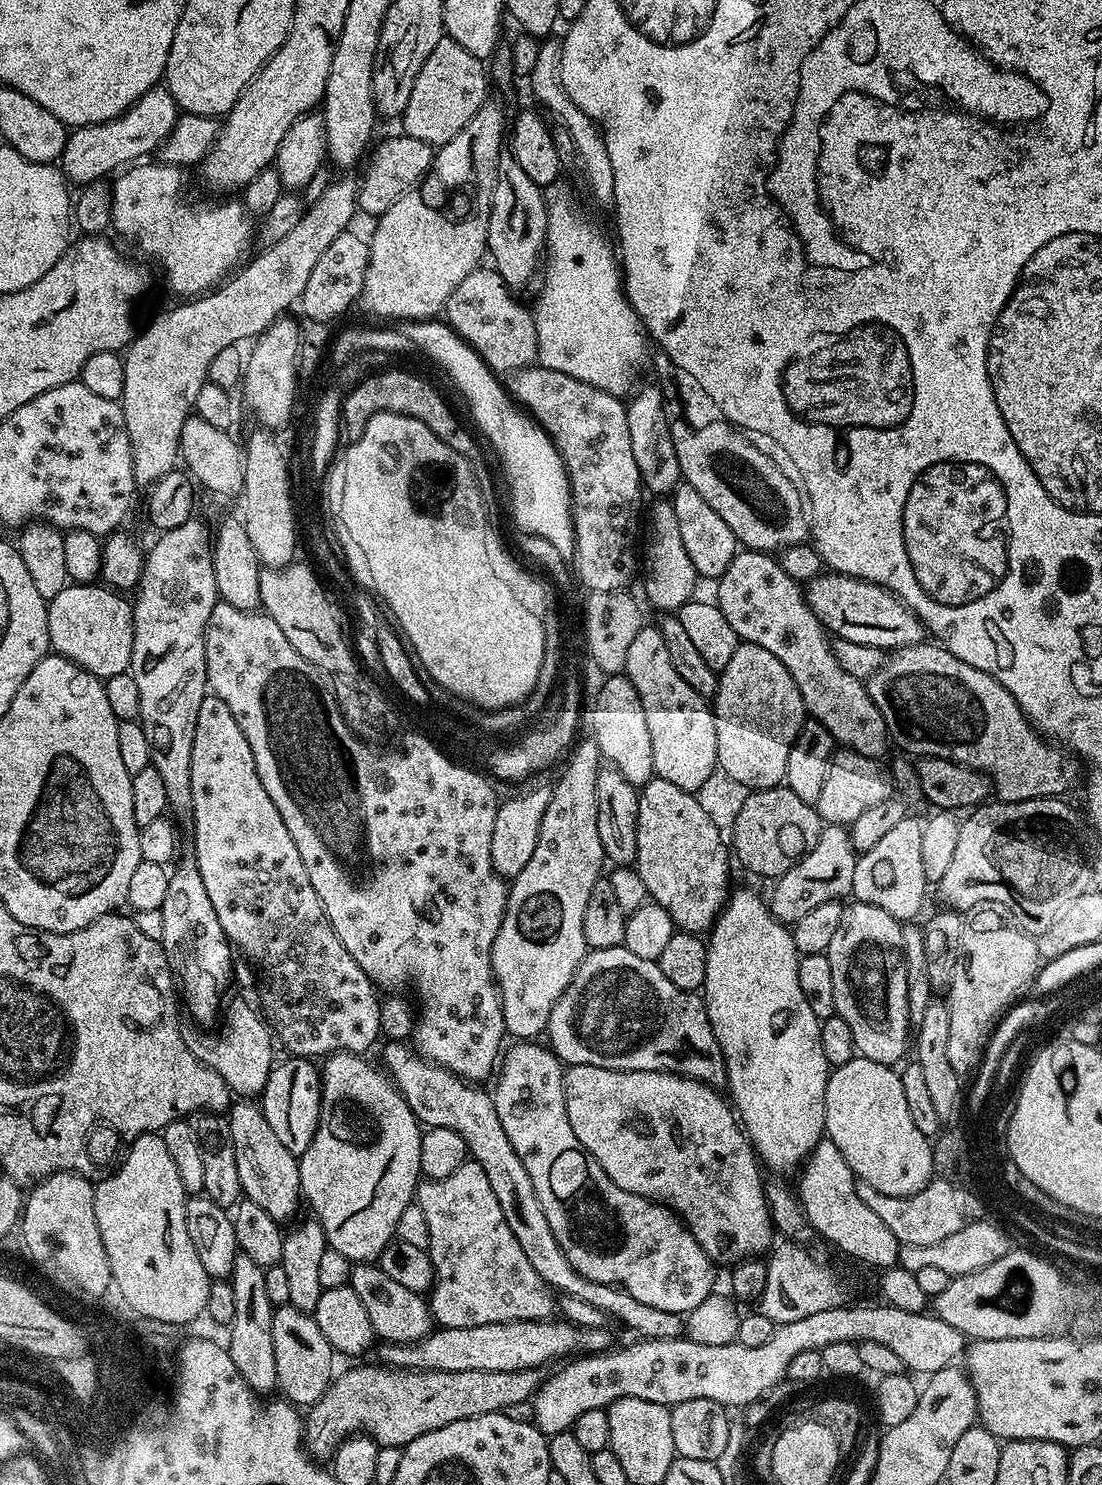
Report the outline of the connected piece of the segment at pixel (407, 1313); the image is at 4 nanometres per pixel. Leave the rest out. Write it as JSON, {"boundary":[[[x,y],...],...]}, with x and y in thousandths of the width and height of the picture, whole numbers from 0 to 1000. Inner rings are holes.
{"boundary":[[[323,850],[319,852],[318,867],[325,871],[328,880],[336,888],[336,893],[346,903],[356,905],[374,905],[393,896],[394,890],[389,876],[382,871],[368,869],[362,863],[358,863],[340,851]]]}

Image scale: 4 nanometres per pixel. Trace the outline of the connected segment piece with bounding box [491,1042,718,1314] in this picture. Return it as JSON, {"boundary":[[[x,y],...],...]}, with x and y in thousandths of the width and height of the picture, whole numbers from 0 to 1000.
{"boundary":[[[468,702],[466,702],[468,704],[462,708],[460,706],[456,709],[452,716],[452,724],[449,725],[449,727],[451,727],[450,735],[447,735],[446,739],[448,742],[448,747],[452,747],[452,756],[456,756],[456,761],[459,761],[459,766],[463,766],[463,772],[466,772],[470,780],[474,780],[474,785],[477,785],[477,791],[481,791],[481,796],[485,796],[486,806],[490,808],[492,815],[495,818],[495,823],[499,823],[499,828],[503,828],[503,834],[510,839],[517,853],[521,853],[521,855],[525,855],[525,858],[528,858],[534,862],[546,863],[547,865],[558,865],[567,867],[575,874],[579,874],[579,877],[586,877],[586,879],[593,879],[597,882],[618,885],[629,884],[633,879],[637,879],[637,877],[641,877],[642,873],[647,872],[649,867],[646,867],[650,865],[651,852],[642,846],[641,842],[637,842],[635,837],[628,833],[628,830],[623,824],[609,813],[596,809],[588,808],[584,805],[575,804],[572,801],[564,801],[552,793],[550,788],[546,788],[544,783],[538,778],[534,778],[533,774],[525,769],[525,766],[521,764],[521,758],[517,758],[517,753],[514,750],[514,739],[512,739],[513,717],[505,712],[500,705],[495,704],[493,702],[491,702],[492,704],[486,702],[490,702]]]}

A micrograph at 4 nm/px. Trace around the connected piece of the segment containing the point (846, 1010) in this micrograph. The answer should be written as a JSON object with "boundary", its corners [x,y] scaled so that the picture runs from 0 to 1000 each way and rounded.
{"boundary":[[[773,607],[773,609],[770,608],[766,612],[764,622],[761,622],[750,642],[753,648],[753,657],[757,659],[759,684],[763,684],[771,690],[778,709],[807,718],[816,717],[821,713],[820,708],[823,706],[825,708],[826,706],[822,648],[819,644],[818,623],[818,620],[804,615],[804,613],[797,613],[797,610],[779,607]]]}

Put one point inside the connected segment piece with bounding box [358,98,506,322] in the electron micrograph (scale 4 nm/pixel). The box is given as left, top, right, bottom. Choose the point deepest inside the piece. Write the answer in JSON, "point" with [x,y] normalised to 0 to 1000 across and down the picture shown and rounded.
{"point":[397,157]}

